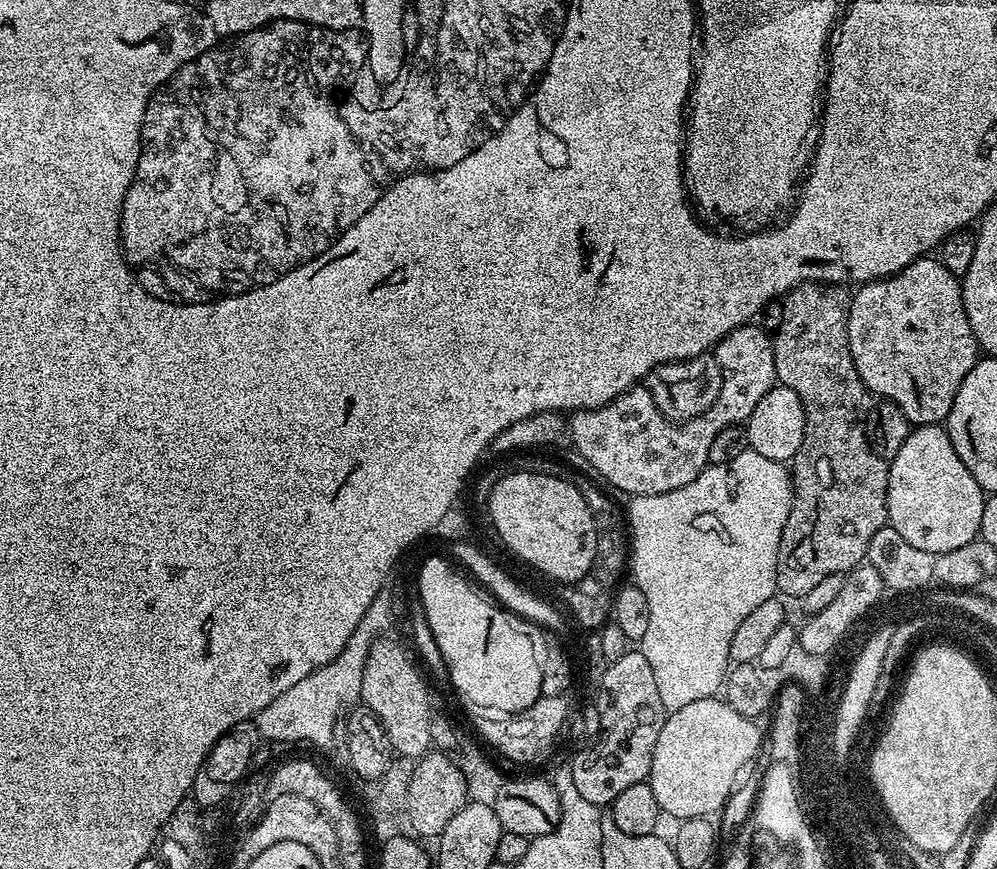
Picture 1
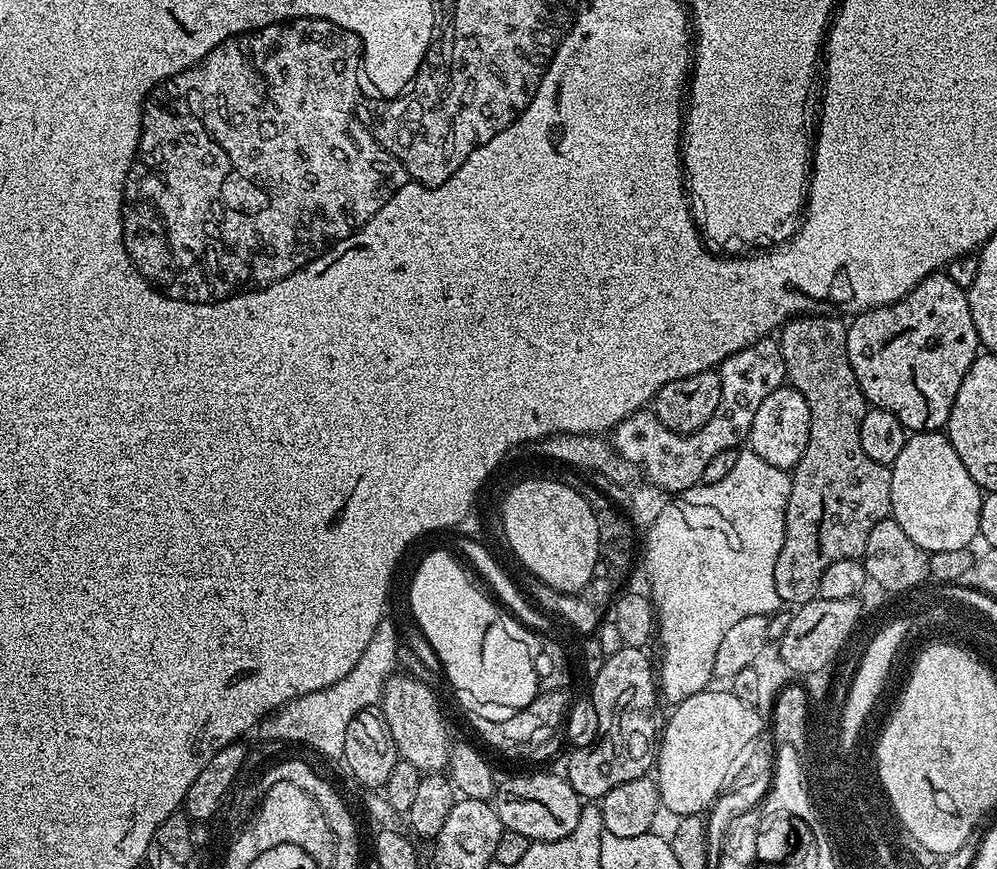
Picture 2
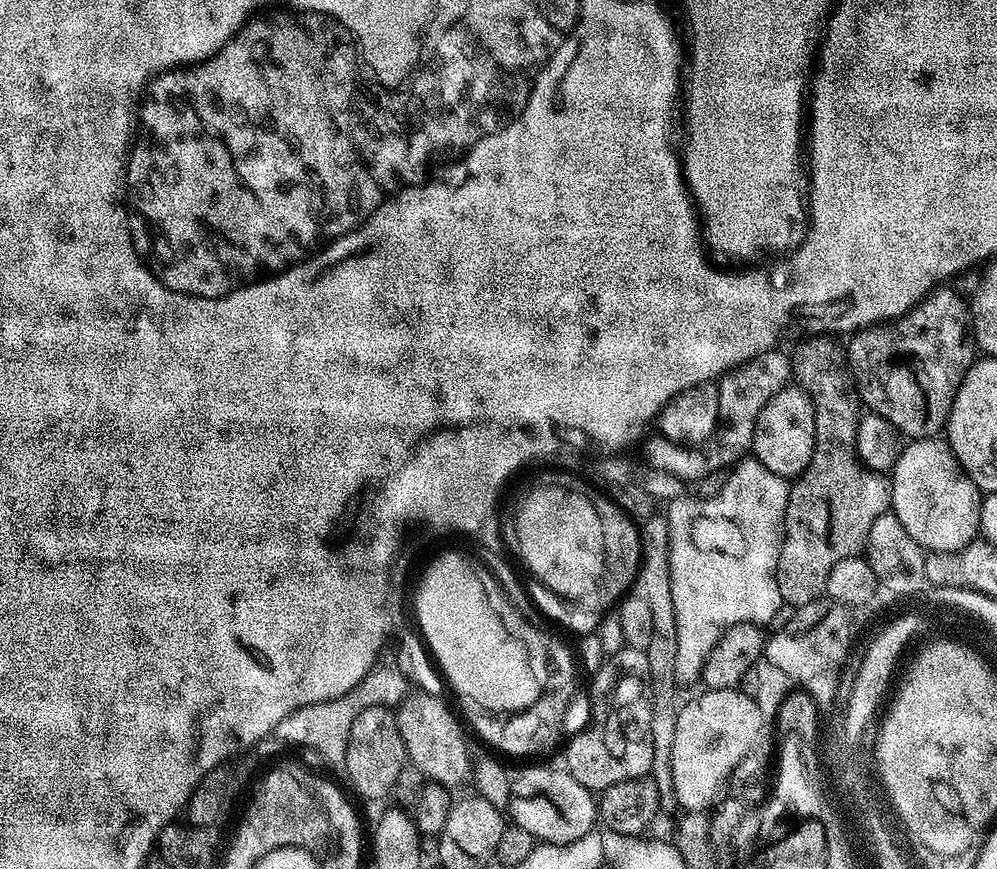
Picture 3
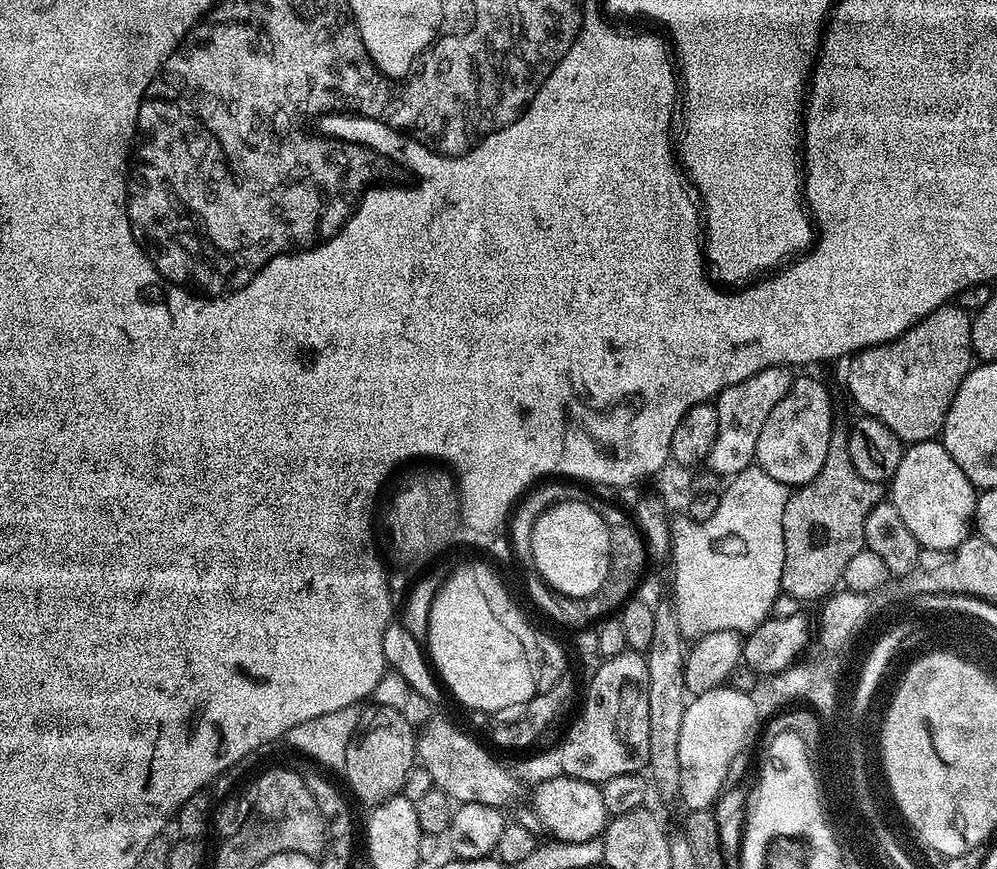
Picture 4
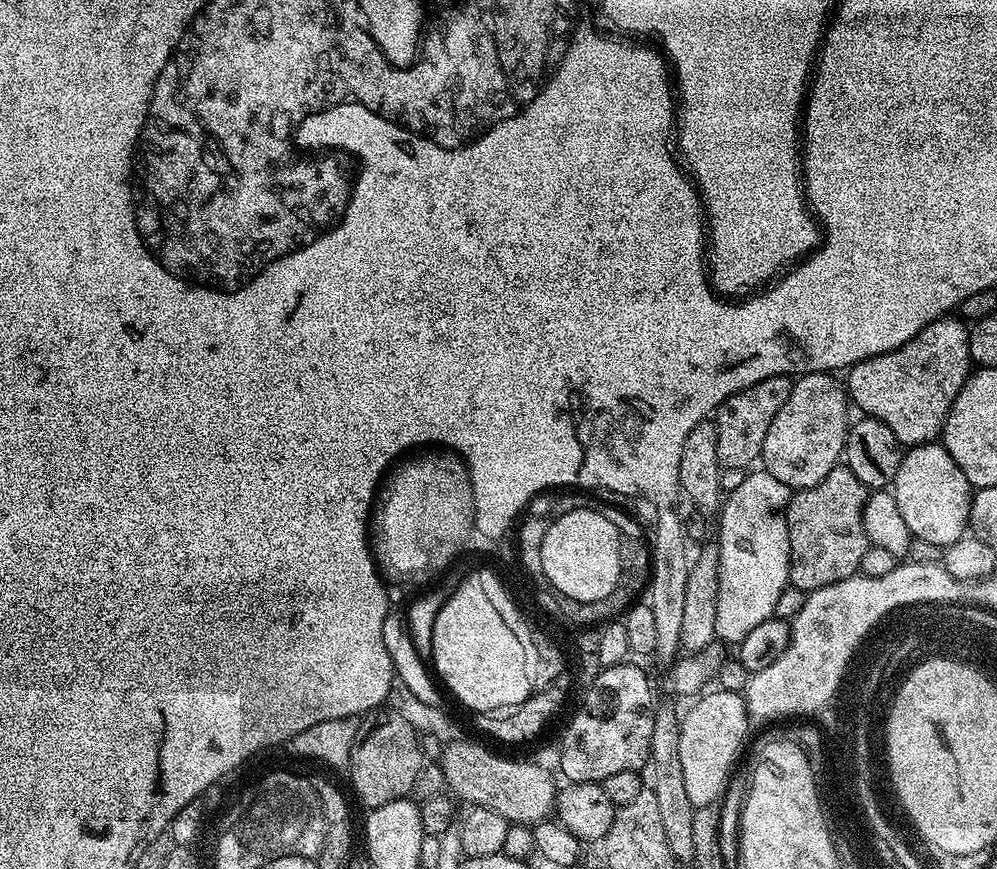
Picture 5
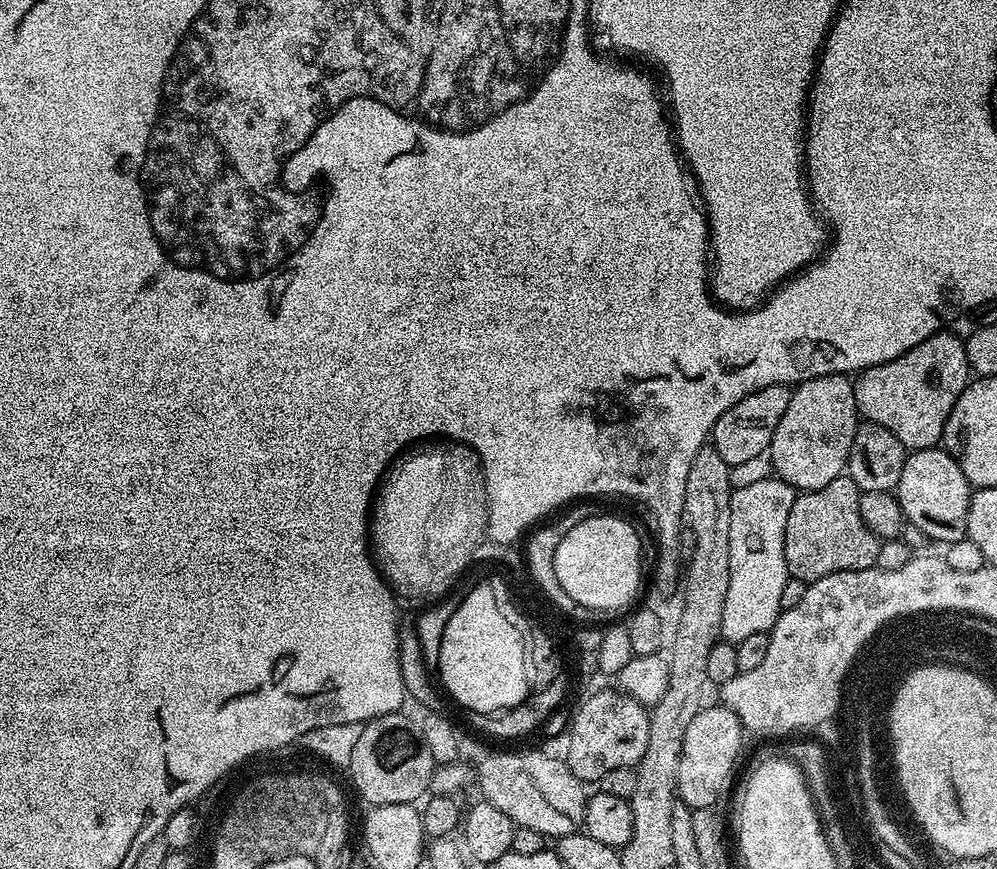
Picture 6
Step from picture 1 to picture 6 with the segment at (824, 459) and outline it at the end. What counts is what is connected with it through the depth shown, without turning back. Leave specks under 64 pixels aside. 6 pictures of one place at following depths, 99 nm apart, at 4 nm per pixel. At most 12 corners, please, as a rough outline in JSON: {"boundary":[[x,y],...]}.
{"boundary":[[845,474],[797,495],[784,543],[791,579],[876,567]]}

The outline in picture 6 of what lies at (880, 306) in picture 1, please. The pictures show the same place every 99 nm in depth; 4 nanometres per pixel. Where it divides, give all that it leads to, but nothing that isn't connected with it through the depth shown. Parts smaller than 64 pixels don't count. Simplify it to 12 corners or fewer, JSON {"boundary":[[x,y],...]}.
{"boundary":[[936,332],[855,377],[856,411],[905,449],[935,448],[970,383]]}

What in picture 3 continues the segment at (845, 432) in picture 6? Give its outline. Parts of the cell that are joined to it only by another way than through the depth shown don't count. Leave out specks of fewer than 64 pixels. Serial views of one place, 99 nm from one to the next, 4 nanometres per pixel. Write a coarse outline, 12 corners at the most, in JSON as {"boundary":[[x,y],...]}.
{"boundary":[[799,386],[762,406],[750,452],[795,478],[814,458],[814,402]]}

